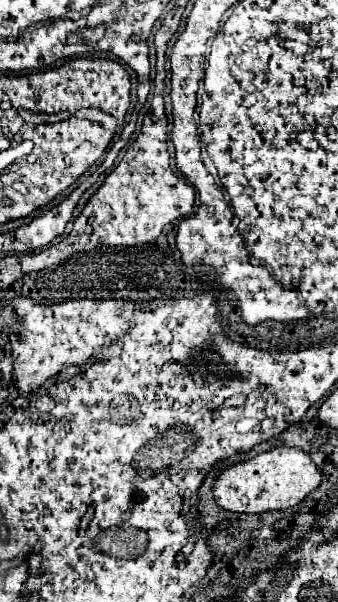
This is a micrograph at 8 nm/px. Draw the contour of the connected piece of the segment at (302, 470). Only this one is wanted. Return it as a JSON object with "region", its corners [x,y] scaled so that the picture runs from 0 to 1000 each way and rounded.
{"region":[[[828,741],[651,784],[651,791],[633,801],[633,827],[645,841],[657,841],[663,847],[704,854],[775,854],[805,847],[846,847],[870,844],[923,814],[935,814],[947,807],[947,797],[953,787],[941,784],[935,771],[899,748]]]}

